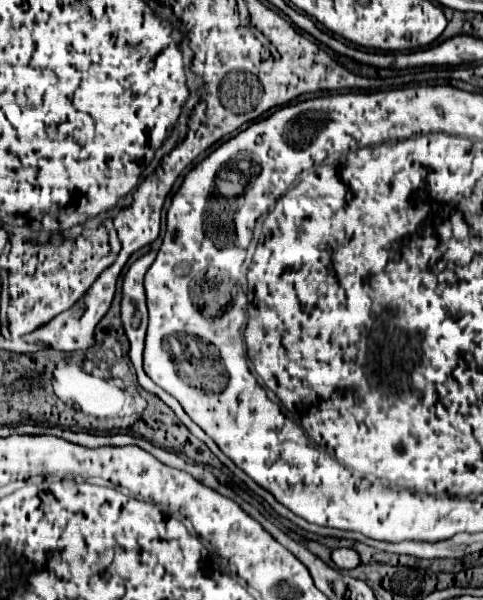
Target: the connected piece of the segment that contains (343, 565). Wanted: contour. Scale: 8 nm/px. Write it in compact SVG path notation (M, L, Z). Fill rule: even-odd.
M338 548L332 552L332 560L340 570L354 570L356 566L360 566L360 556L356 550L350 548Z

